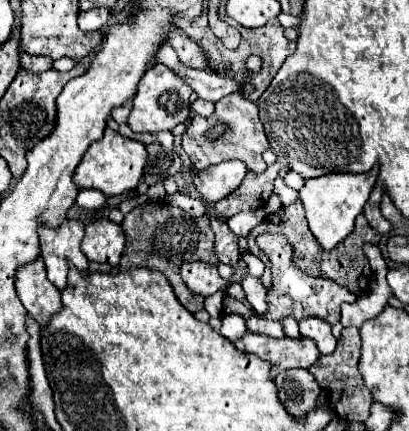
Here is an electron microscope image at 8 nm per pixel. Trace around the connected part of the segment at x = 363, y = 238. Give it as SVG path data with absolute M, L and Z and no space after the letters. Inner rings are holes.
M297 201L297 203L289 205L289 207L281 207L275 215L267 217L261 225L257 225L249 232L247 242L249 251L259 257L265 264L265 273L261 276L261 281L266 288L269 288L271 285L271 263L266 254L259 249L256 243L257 236L263 233L279 233L279 235L285 235L285 237L287 237L287 243L293 247L295 265L311 277L327 277L327 279L333 279L335 283L347 287L353 295L361 295L363 289L371 283L373 271L371 271L369 259L367 259L367 255L365 255L365 251L363 251L363 245L367 245L367 243L377 245L379 239L381 239L381 235L369 227L369 223L365 221L363 215L357 217L353 233L351 233L345 241L341 241L335 249L331 249L331 251L321 249L321 247L317 245L315 237L311 235L311 231L307 229L307 219L305 219L305 211L303 211L301 201Z

